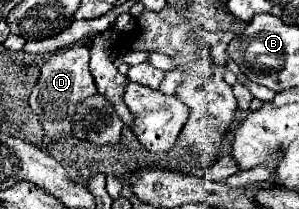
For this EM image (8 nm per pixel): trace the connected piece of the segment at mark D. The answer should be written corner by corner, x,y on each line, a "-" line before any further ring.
75,44
71,48
65,48
63,52
55,52
49,60
41,64
41,74
37,84
33,86
29,104
31,110
39,116
45,130
61,130
71,136
71,108
73,104
77,104
77,100
83,100
93,92
97,92
97,88
89,72
89,44

